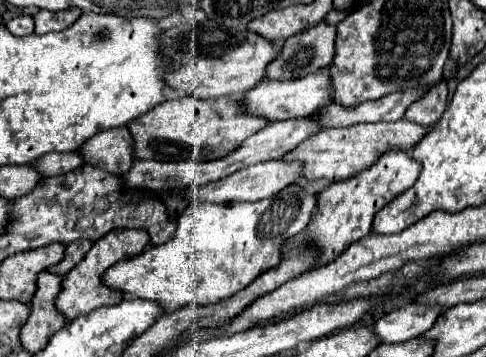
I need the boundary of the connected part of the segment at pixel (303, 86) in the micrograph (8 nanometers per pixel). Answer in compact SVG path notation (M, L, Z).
M320 70L314 74L308 74L304 78L296 78L296 80L286 80L286 82L260 82L256 84L252 90L248 90L242 98L240 98L240 106L254 116L262 116L268 118L270 122L274 120L288 120L288 118L302 118L312 114L316 108L328 104L328 100L332 100L332 92L330 92L330 80L328 80L328 70Z

